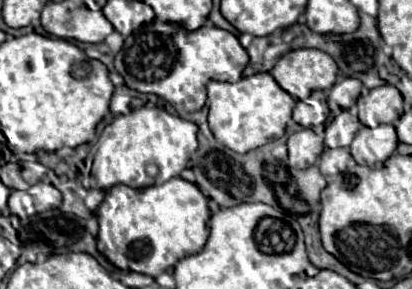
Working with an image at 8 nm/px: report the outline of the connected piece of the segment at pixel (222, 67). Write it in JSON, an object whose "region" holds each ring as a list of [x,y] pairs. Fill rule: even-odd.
{"region":[[[154,20],[124,40],[124,48],[118,52],[114,64],[128,88],[156,94],[168,100],[178,112],[194,112],[206,104],[208,80],[222,76],[224,82],[236,82],[242,78],[248,52],[234,34],[216,26],[202,26],[190,32],[182,30],[182,26]]]}

